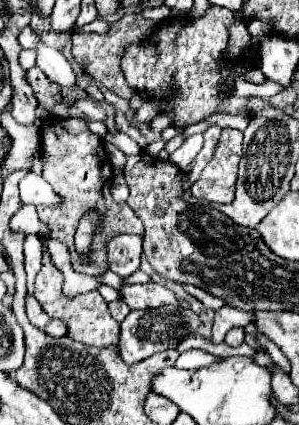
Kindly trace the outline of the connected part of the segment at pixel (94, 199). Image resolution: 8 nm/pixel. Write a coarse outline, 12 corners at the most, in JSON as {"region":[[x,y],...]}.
{"region":[[81,119],[41,125],[43,177],[63,197],[39,219],[75,257],[79,219],[99,209],[111,235],[143,225],[111,197],[111,161]]}

